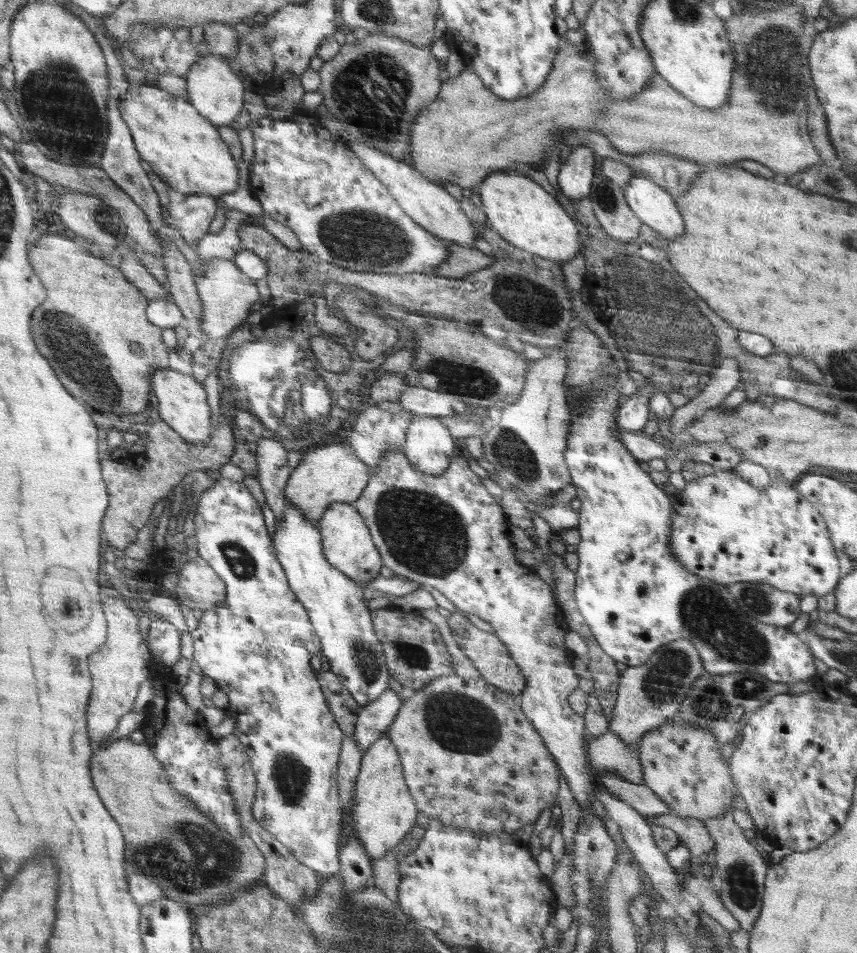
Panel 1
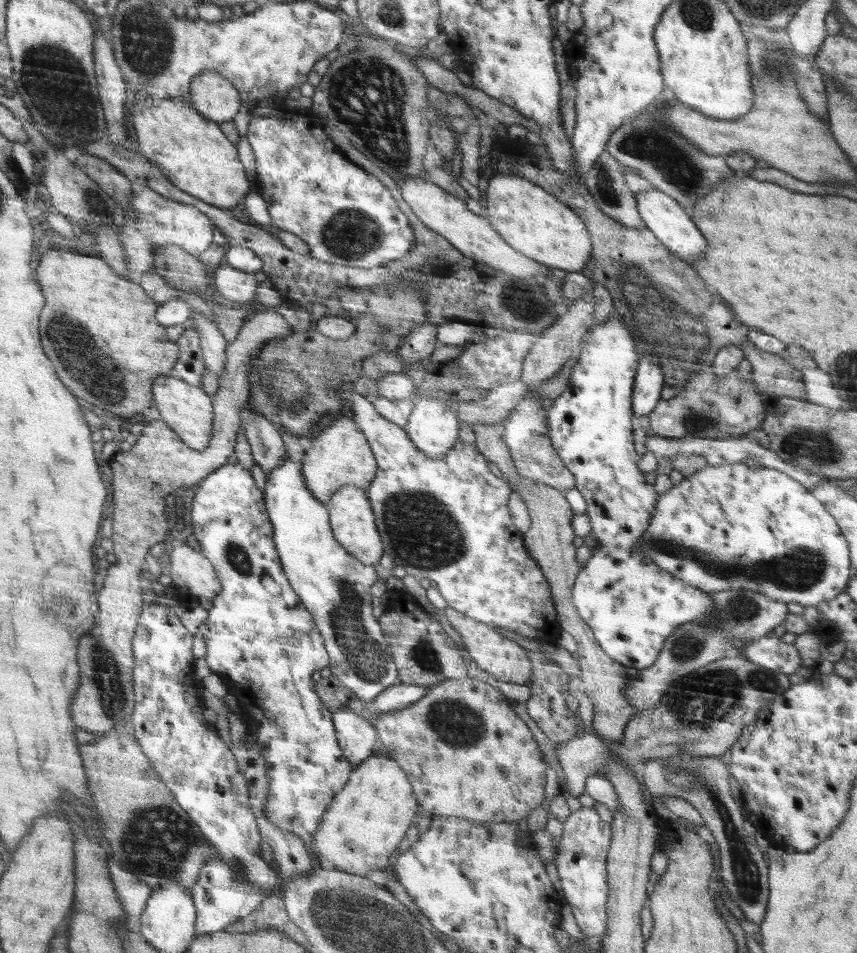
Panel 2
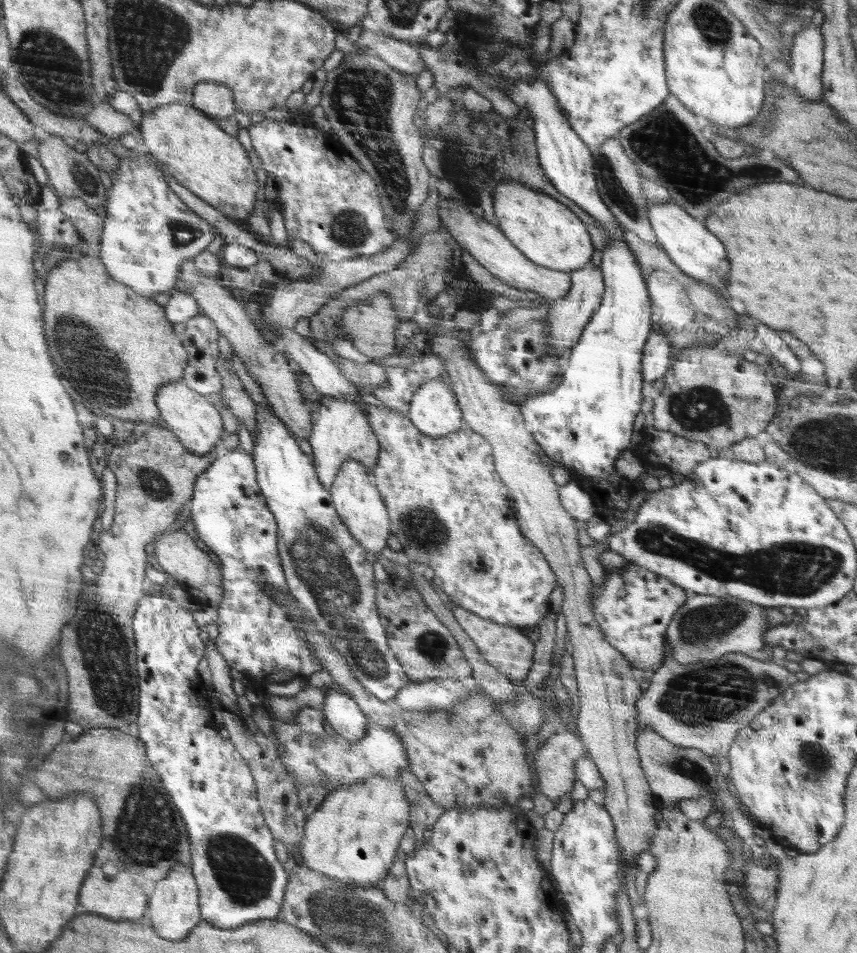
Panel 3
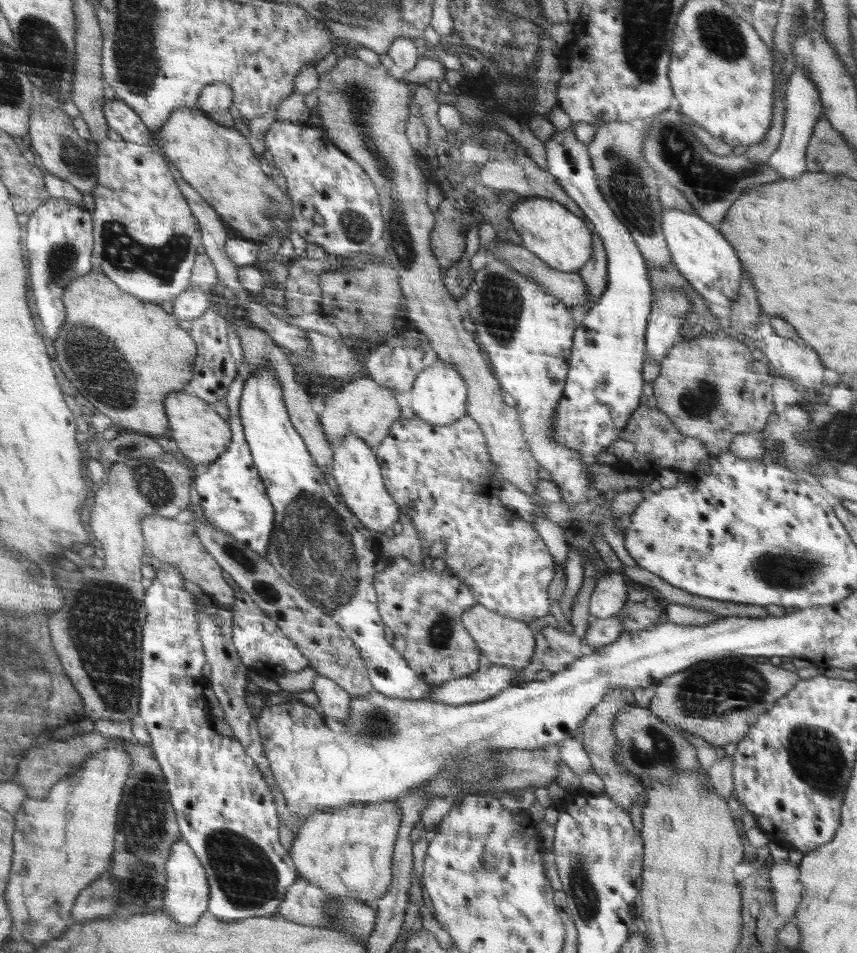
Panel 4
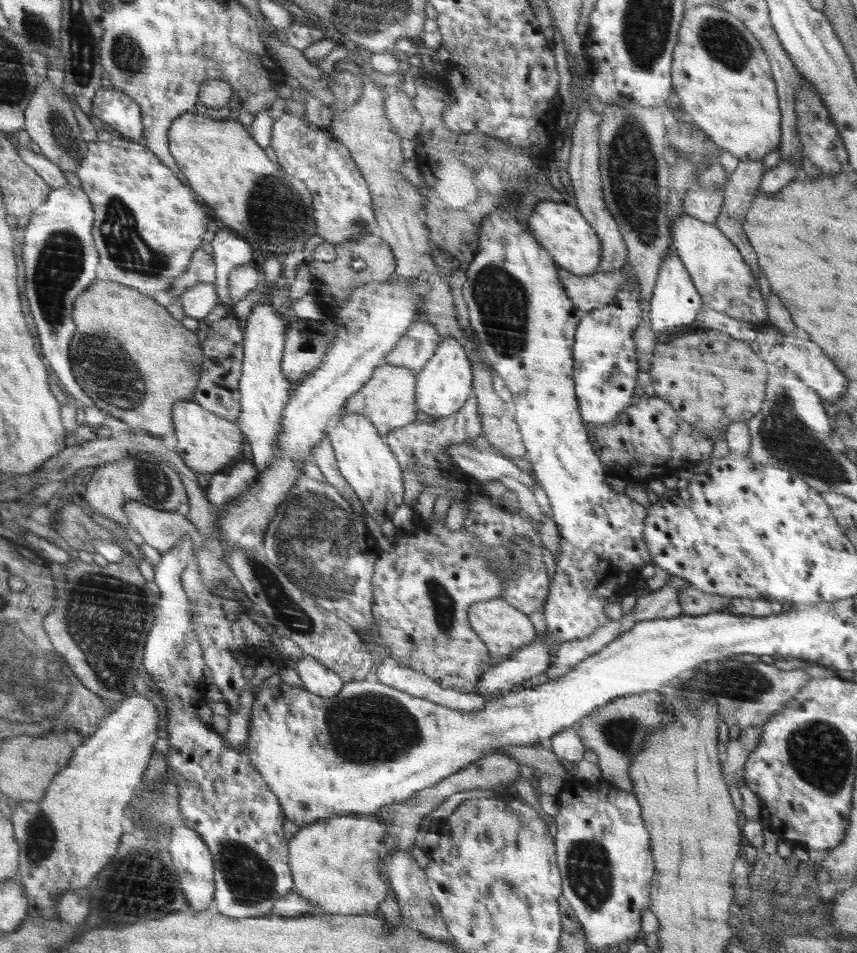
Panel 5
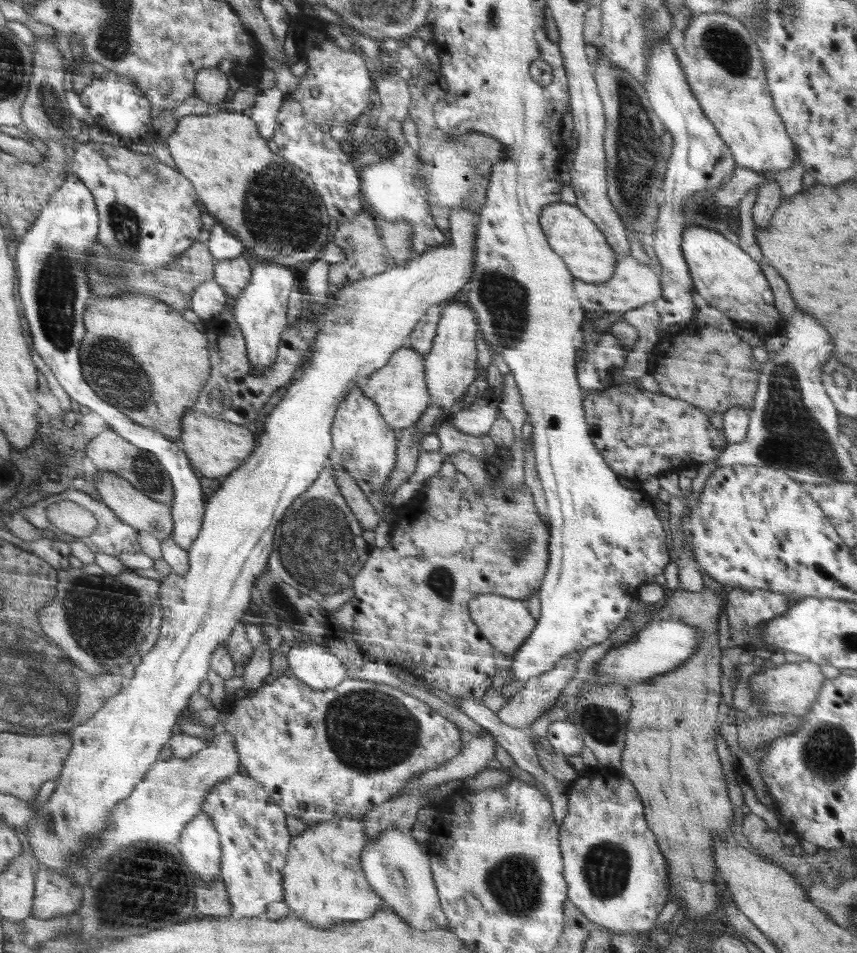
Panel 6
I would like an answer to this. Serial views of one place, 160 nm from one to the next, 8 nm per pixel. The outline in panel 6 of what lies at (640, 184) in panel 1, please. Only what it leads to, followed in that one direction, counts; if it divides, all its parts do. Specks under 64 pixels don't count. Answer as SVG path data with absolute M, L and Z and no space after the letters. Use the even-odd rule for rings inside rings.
M690 226L683 230L681 249L691 271L693 288L711 307L716 307L739 326L753 331L761 338L781 330L782 313L774 305L770 283L764 278L760 265L740 245L726 240L722 234L709 228Z

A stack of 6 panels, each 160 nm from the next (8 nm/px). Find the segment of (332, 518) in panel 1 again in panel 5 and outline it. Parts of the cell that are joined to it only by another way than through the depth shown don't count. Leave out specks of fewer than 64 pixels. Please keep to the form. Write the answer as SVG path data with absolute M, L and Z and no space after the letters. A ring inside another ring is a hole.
M342 414L334 430L326 434L330 439L340 474L356 492L363 509L379 524L392 520L392 514L402 506L402 471L399 461L386 444L385 437L378 428L360 414Z

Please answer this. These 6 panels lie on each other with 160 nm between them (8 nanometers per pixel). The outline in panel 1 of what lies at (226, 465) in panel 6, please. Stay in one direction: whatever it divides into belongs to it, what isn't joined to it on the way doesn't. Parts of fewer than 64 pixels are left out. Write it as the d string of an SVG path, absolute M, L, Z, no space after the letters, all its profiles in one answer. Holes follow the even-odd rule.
M160 370L152 378L152 390L158 399L158 416L188 443L204 443L210 440L210 408L206 402L206 392L193 376L186 376L174 370Z

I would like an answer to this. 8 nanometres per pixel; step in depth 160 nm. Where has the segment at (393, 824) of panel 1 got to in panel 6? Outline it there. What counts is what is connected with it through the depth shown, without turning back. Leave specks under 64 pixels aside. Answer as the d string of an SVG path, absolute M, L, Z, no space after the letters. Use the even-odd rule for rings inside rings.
M344 819L320 821L318 825L304 830L302 834L290 839L290 854L287 867L283 871L283 901L290 907L295 917L304 919L308 924L321 929L330 929L344 921L363 921L376 912L376 902L380 906L380 896L367 881L363 866L360 866L360 854L366 848L366 828L360 820Z

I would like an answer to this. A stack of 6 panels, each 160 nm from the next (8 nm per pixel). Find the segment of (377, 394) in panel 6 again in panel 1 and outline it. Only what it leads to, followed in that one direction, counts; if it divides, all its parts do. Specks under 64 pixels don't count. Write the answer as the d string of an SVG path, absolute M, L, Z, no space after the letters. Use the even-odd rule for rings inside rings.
M342 432L318 445L309 445L302 462L288 477L285 500L300 506L306 519L319 521L329 506L336 502L355 502L367 488L372 476L370 466L354 451L346 451L346 443L345 432Z

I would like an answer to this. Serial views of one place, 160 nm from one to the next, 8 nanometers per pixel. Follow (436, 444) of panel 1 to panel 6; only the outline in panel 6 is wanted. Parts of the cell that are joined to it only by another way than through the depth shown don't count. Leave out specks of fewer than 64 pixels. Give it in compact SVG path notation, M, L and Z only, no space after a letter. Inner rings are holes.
M462 296L444 304L430 353L426 358L427 383L431 390L431 404L444 409L444 415L457 409L457 401L463 398L476 378L476 332L478 315L474 307Z

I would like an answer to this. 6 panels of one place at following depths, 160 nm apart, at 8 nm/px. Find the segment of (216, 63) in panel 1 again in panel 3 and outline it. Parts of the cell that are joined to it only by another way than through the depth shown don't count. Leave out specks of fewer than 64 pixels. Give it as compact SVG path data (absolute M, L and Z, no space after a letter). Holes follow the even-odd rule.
M204 81L195 86L190 105L204 114L224 118L234 114L234 101L229 87L214 81Z

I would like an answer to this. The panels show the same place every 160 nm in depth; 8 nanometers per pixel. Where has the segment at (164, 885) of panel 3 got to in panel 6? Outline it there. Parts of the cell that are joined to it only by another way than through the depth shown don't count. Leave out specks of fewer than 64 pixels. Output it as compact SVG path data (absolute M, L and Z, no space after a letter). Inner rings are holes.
M200 812L183 830L176 848L185 865L194 871L195 878L197 876L208 885L216 882L222 862L222 845L211 814Z

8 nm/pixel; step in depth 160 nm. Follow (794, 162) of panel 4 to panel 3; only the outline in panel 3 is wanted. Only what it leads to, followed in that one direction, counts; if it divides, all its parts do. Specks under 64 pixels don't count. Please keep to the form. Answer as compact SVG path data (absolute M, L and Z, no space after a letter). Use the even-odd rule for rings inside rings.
M812 20L795 34L791 50L791 71L796 80L792 87L805 101L822 101L822 73L826 46L821 27Z

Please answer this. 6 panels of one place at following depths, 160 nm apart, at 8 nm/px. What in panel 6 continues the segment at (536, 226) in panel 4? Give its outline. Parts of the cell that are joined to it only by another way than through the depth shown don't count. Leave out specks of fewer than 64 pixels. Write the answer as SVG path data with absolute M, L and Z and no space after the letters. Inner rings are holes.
M557 202L543 209L540 223L545 231L551 249L563 257L563 261L575 278L584 282L606 282L614 276L616 270L616 258L614 249L607 242L606 235L597 223L588 218L576 205L566 202Z

